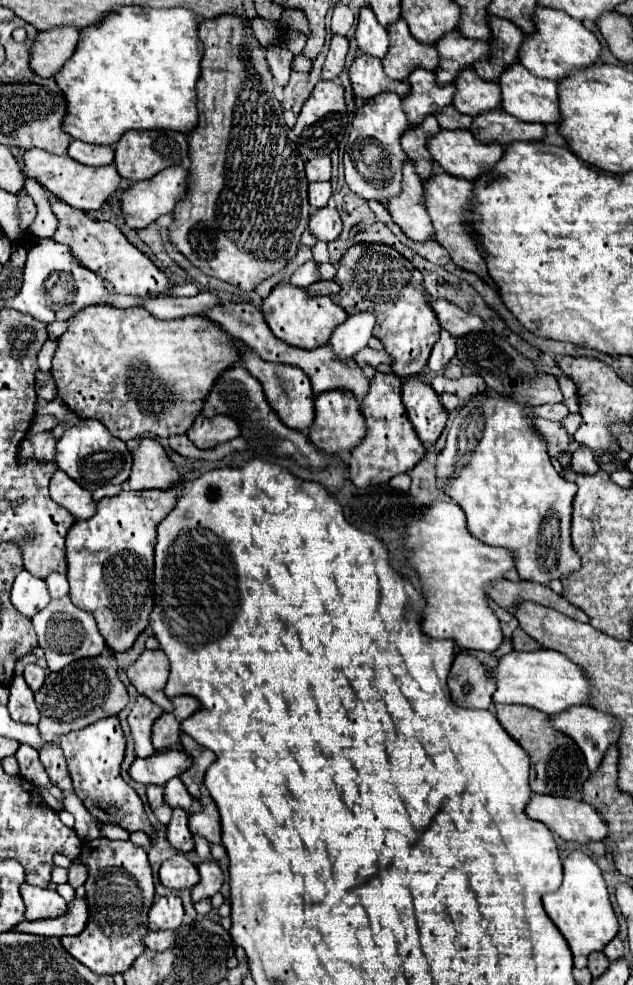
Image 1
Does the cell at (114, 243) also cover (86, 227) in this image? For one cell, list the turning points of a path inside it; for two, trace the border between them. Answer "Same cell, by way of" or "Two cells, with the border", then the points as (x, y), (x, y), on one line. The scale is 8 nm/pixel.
Same cell, by way of (101, 234)

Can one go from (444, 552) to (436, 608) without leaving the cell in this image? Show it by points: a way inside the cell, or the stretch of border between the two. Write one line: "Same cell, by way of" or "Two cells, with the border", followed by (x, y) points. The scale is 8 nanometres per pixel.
Same cell, by way of (438, 580)

